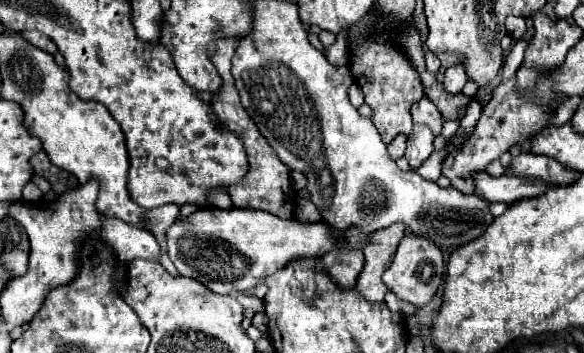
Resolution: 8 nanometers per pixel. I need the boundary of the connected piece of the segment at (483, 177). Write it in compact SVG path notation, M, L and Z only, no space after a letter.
M486 171L474 173L474 185L476 191L488 201L504 201L504 203L514 203L520 199L536 197L546 191L544 183L522 179L522 177L492 177Z

